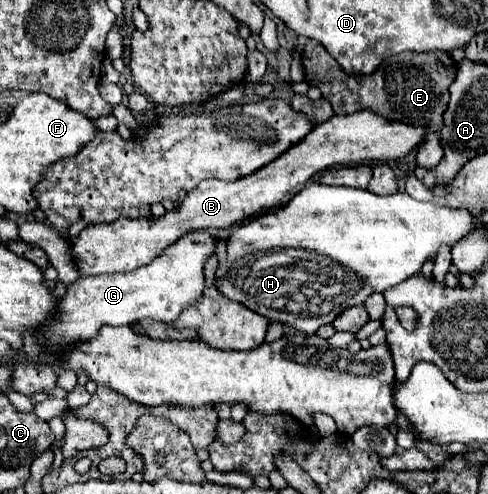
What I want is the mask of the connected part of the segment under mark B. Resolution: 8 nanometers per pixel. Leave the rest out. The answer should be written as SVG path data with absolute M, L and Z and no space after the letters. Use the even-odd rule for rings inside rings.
M358 111L352 115L334 115L328 121L314 125L312 131L294 147L284 151L278 159L262 167L260 171L242 177L238 181L204 179L192 195L188 193L182 205L168 211L164 217L140 217L128 219L120 217L114 223L102 223L82 229L76 237L66 237L74 263L80 275L102 275L102 273L124 273L150 263L168 245L172 245L180 235L198 229L230 229L234 223L284 203L286 193L304 185L314 173L324 171L334 165L350 165L364 161L398 161L406 157L416 145L422 143L426 135L424 127L410 127L398 121L388 121L372 111Z

